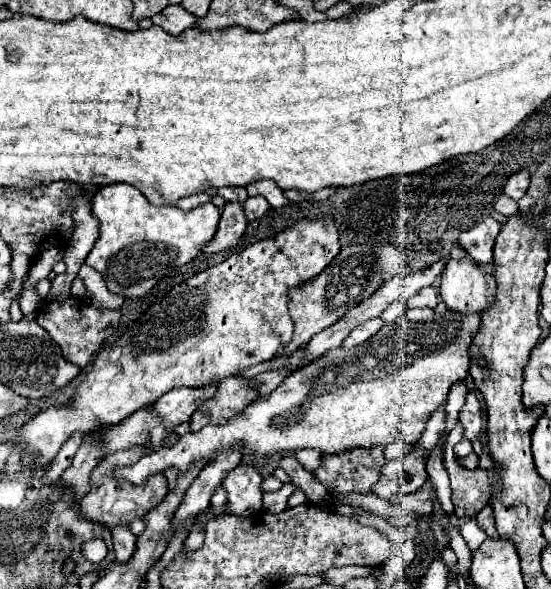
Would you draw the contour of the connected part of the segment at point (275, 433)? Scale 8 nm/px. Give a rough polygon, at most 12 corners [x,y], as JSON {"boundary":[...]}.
{"boundary":[[481,317],[385,323],[225,425],[117,469],[415,445]]}

